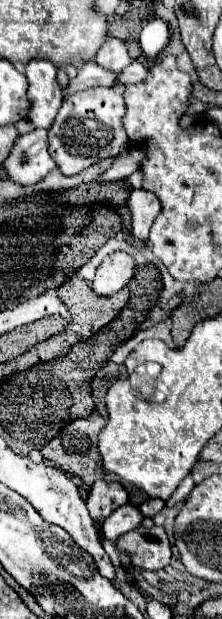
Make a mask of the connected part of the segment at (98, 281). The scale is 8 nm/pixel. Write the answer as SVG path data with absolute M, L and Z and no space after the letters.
M118 250L110 254L94 276L94 292L100 296L112 296L118 290L122 290L134 276L136 262L130 254Z

